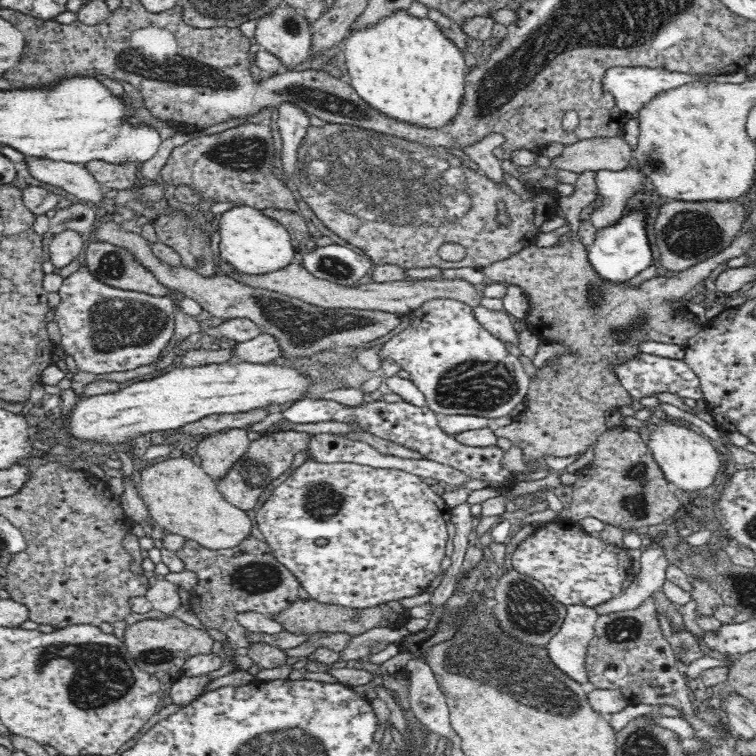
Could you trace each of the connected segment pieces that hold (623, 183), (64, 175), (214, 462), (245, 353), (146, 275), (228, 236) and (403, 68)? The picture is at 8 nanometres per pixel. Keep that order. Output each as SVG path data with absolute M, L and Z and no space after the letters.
M630 160L633 167L624 168L618 172L613 170L597 170L595 183L597 194L602 196L602 204L591 210L591 223L597 230L606 226L614 226L622 218L625 202L634 190L642 188L642 183L647 179Z
M23 156L26 173L52 186L60 186L74 194L76 198L100 202L102 200L101 184L85 169L83 165L62 161L51 161L38 157Z
M233 428L206 435L198 444L202 468L215 481L220 480L246 450L249 442L246 428Z
M260 333L254 339L238 343L237 356L250 363L272 363L282 359L282 347L276 337Z
M93 241L86 248L86 266L90 269L91 274L94 274L98 281L104 282L108 286L124 289L129 291L138 291L156 295L159 297L173 297L170 292L172 288L167 288L159 282L148 267L140 263L140 259L134 255L130 249L112 241Z
M233 206L214 221L213 227L219 258L234 265L240 274L268 274L290 264L294 258L295 247L286 227L257 208Z
M394 10L376 24L349 30L344 39L344 65L350 84L358 96L374 109L408 123L439 127L445 125L456 113L464 94L467 62L466 54L428 16L418 18L408 10Z

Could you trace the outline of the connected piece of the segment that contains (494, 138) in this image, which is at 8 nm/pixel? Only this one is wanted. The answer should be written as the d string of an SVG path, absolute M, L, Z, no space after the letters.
M498 133L490 134L486 138L482 138L476 144L470 146L462 146L462 152L467 154L472 162L478 164L480 170L484 172L490 179L494 181L502 181L501 160L496 158L496 148L505 142L505 138Z

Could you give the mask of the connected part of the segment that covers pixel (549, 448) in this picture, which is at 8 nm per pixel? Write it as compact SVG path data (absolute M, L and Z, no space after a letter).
M745 233L740 235L740 237L732 242L732 244L728 245L724 250L718 251L716 254L710 255L710 258L705 258L702 262L687 268L686 270L677 272L675 274L669 274L667 276L656 276L653 277L651 280L646 280L641 287L637 289L631 289L628 284L620 284L620 285L612 285L610 283L606 283L602 281L602 279L598 279L598 273L591 268L590 261L587 257L587 249L585 246L579 241L579 239L575 239L574 241L569 240L566 243L561 244L559 247L556 245L549 246L549 247L537 247L535 244L530 245L522 250L514 253L512 256L506 258L506 260L501 260L498 262L494 262L494 264L490 266L486 266L486 268L481 269L482 275L486 277L486 280L492 280L494 283L500 284L516 284L517 286L522 287L524 289L524 293L530 300L531 308L530 312L527 314L526 324L527 328L535 335L537 335L540 339L546 340L548 342L556 342L561 343L567 348L571 348L571 350L577 350L578 355L577 357L572 357L572 355L560 355L559 356L559 364L555 365L553 368L546 368L546 370L541 371L538 370L538 378L534 378L531 381L530 388L527 392L528 403L527 406L515 417L510 424L505 426L493 426L492 434L494 437L501 438L508 438L508 440L512 441L512 444L518 444L520 448L522 448L522 453L524 453L524 459L529 458L536 458L540 462L543 460L544 455L552 455L560 458L571 458L571 457L578 457L579 455L583 455L588 447L593 445L596 442L596 439L605 431L605 419L607 415L609 415L612 410L615 410L618 405L630 405L631 397L629 396L629 392L624 389L619 380L617 379L617 375L613 373L613 362L614 361L625 361L627 358L630 358L632 355L639 352L637 349L637 344L642 339L654 340L658 342L669 342L674 343L677 345L683 346L691 336L694 336L701 327L696 327L691 322L688 322L686 318L674 318L674 316L678 316L676 312L672 312L670 310L670 298L682 298L684 294L688 294L688 292L693 292L697 290L698 284L700 285L703 281L710 275L720 264L724 264L732 258L738 258L743 255L745 250L752 244L752 240L754 237L750 237L750 233Z

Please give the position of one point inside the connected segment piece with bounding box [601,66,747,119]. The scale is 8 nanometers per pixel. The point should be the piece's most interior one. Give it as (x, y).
(630, 87)

